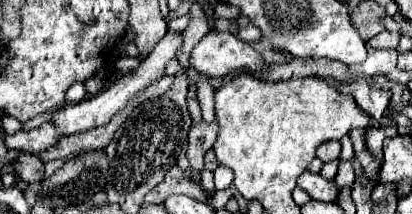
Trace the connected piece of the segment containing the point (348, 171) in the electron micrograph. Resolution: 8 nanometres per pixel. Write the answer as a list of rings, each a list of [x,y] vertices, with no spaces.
[[[340,162],[340,168],[338,168],[338,176],[336,176],[336,186],[338,190],[342,190],[344,186],[352,184],[354,182],[354,168],[352,168],[352,162]]]

